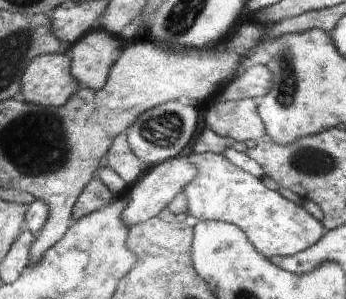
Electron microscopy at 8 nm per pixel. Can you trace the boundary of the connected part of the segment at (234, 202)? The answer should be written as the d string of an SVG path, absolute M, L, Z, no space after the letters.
M192 153L188 157L198 168L197 177L183 189L188 215L197 217L199 221L220 220L243 228L254 246L268 259L300 253L314 246L326 233L323 223L311 216L302 205L268 189L262 179L232 164L223 153Z

